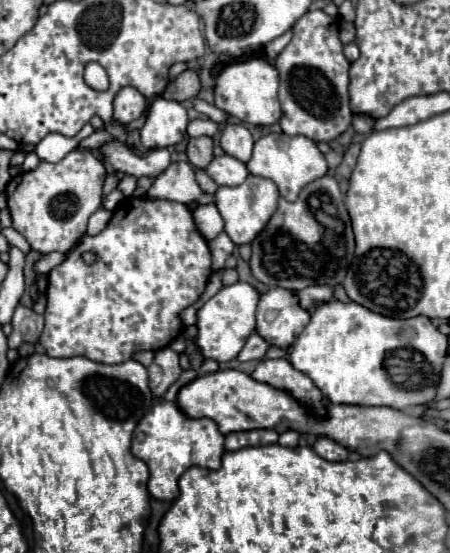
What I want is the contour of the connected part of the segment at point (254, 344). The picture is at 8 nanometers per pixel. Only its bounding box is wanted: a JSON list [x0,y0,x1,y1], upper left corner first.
[237,333,271,361]

